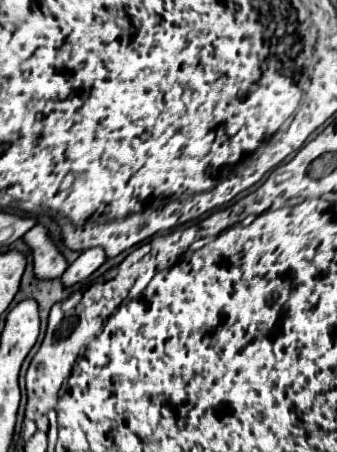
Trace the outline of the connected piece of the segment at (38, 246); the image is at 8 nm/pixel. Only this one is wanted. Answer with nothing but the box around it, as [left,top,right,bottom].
[25,225,67,279]

